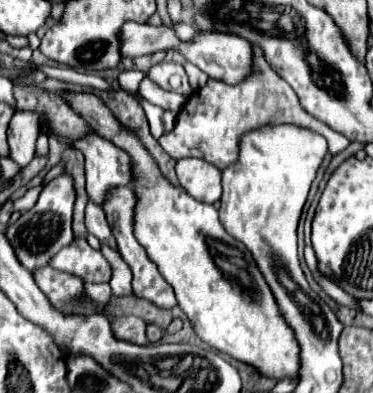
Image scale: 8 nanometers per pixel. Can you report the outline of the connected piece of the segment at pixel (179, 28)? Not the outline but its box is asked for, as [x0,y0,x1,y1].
[173,22,195,40]

